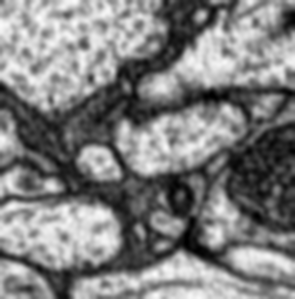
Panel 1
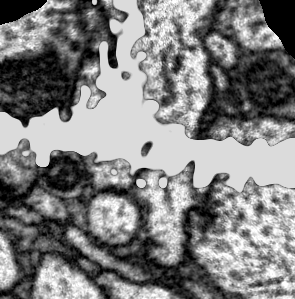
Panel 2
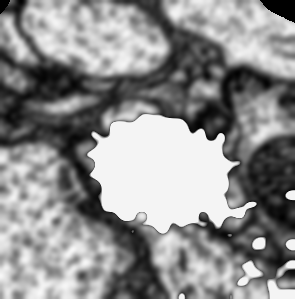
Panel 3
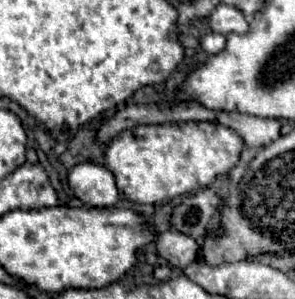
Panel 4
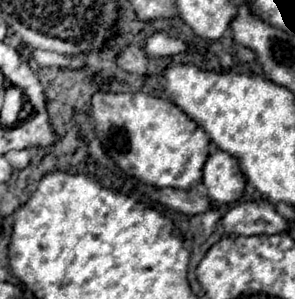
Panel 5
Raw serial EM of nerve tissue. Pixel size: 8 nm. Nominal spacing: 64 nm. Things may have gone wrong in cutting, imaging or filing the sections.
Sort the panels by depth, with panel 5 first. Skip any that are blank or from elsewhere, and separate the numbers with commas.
5, 4, 1, 3, 2

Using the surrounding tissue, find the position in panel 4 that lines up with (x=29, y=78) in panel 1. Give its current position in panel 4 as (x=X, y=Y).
(x=34, y=95)

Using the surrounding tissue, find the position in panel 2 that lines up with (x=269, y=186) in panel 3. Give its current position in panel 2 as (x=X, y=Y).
(x=53, y=85)

